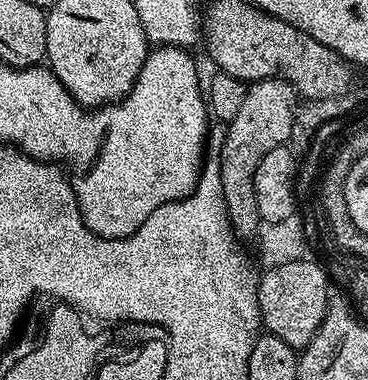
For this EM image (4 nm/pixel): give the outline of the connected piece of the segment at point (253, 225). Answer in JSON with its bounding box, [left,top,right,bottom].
[221,80,297,237]

